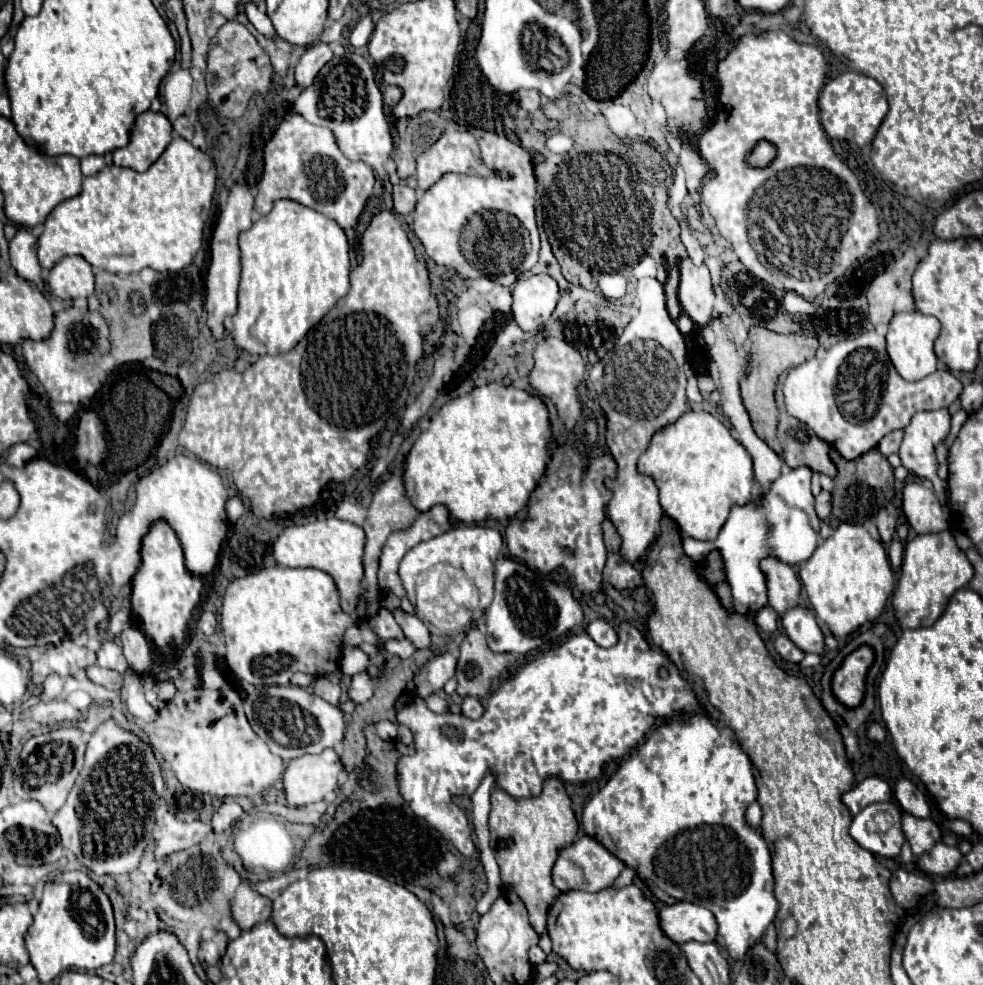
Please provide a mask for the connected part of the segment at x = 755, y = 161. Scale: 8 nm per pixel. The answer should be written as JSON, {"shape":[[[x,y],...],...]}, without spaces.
{"shape":[[[761,140],[759,144],[755,146],[753,152],[751,152],[749,164],[763,168],[763,166],[767,166],[773,158],[775,158],[775,146],[773,146],[771,142],[767,142],[767,140]]]}

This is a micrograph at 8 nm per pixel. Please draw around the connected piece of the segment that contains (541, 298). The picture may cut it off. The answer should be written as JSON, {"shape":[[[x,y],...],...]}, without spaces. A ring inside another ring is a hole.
{"shape":[[[547,274],[517,280],[513,288],[513,320],[525,332],[537,330],[559,302],[557,282]]]}

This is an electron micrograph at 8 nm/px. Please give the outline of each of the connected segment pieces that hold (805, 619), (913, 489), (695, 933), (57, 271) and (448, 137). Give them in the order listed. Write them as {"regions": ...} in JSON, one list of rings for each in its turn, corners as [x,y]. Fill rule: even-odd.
{"regions":[[[[795,606],[789,608],[781,616],[781,626],[785,634],[803,650],[803,652],[815,652],[821,654],[825,650],[823,644],[823,632],[817,626],[817,618],[809,608]]],[[[911,482],[903,490],[903,512],[909,526],[917,534],[931,534],[949,528],[947,514],[943,512],[933,490],[919,482]]],[[[675,902],[659,910],[659,926],[667,938],[681,944],[687,940],[715,942],[717,922],[715,916],[699,904]]],[[[65,256],[49,272],[49,290],[59,298],[87,298],[93,294],[95,276],[83,256]]],[[[445,132],[417,158],[417,182],[421,190],[431,188],[447,172],[485,176],[476,138],[469,132]]]]}

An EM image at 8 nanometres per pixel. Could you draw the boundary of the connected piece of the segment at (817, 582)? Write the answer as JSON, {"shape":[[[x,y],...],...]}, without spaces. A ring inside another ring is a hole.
{"shape":[[[841,523],[833,536],[819,542],[813,556],[799,566],[801,584],[809,602],[833,636],[847,636],[867,622],[873,622],[883,612],[891,597],[895,578],[879,540],[857,524]]]}

